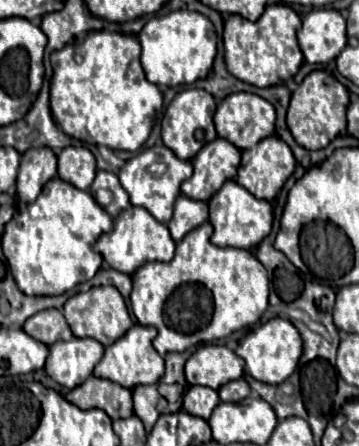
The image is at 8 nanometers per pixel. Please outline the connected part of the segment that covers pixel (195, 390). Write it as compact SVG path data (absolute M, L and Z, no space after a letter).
M192 385L188 387L186 395L184 395L184 409L196 417L204 417L210 419L214 407L220 403L218 391L210 389L210 387L202 387L202 385Z

